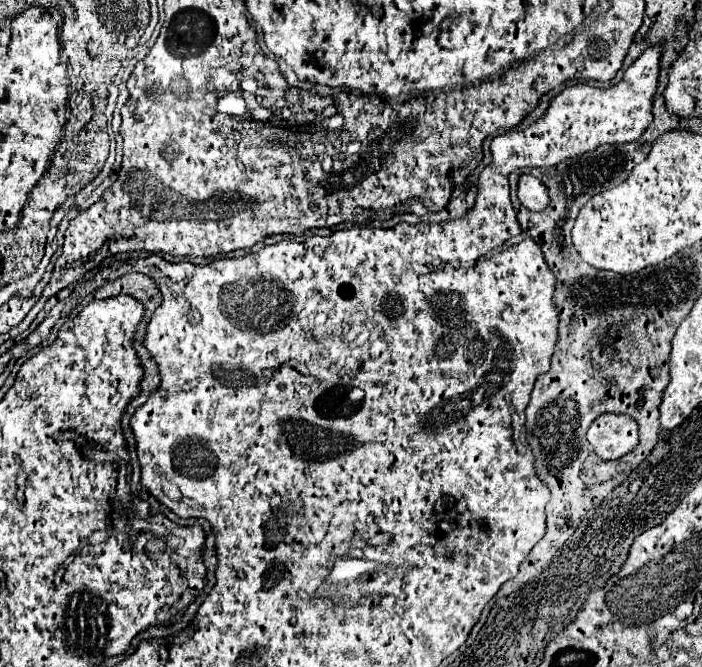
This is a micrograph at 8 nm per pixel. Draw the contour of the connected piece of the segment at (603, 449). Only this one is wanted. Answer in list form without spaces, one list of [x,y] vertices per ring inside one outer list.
[[[604,413],[594,419],[586,437],[602,461],[612,461],[638,445],[638,425],[628,415]]]

